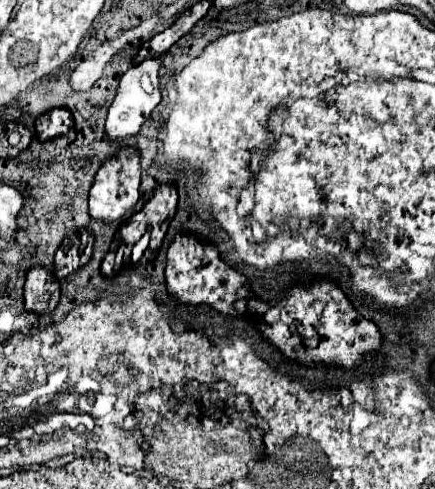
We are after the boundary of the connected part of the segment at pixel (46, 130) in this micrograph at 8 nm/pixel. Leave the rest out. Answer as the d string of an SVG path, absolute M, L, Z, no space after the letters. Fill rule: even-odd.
M51 109L51 111L43 113L35 123L35 131L37 131L37 137L41 141L61 137L71 127L73 127L73 117L71 117L71 113L67 109Z

